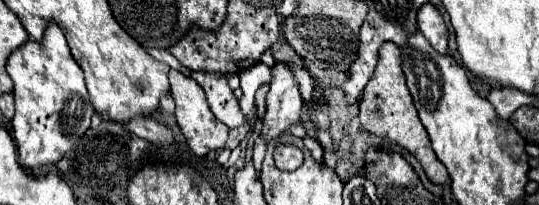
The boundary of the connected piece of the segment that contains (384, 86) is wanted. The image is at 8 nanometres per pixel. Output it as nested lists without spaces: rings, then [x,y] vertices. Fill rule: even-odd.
[[[384,42],[380,46],[380,56],[378,56],[378,66],[374,70],[372,80],[364,88],[364,96],[360,100],[360,124],[382,138],[390,138],[392,142],[404,146],[424,168],[426,176],[434,184],[444,184],[448,180],[448,172],[444,164],[436,158],[434,150],[430,148],[430,138],[426,130],[420,124],[418,112],[412,104],[412,96],[406,88],[406,80],[400,68],[400,50],[394,42]]]

